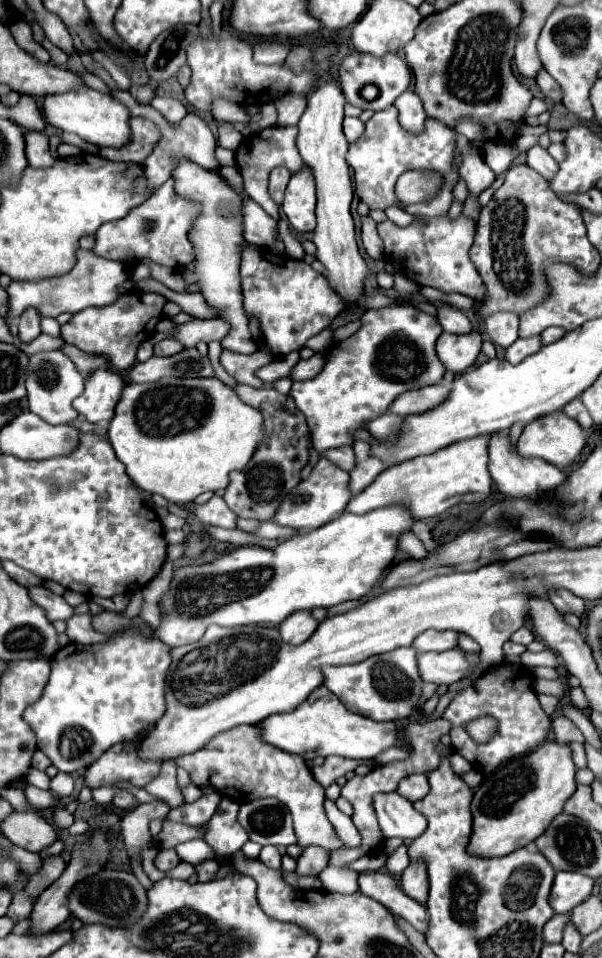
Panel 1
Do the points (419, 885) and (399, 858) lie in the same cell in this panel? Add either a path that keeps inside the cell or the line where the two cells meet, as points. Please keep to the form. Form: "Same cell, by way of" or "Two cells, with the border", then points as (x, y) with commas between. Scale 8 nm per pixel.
Two cells, with the border (398, 876), (400, 874), (403, 874), (403, 871), (409, 866), (410, 860)

